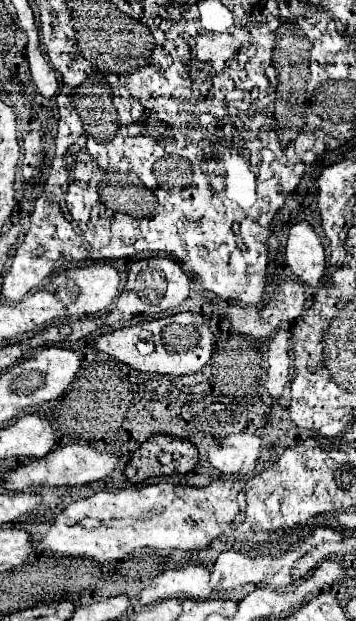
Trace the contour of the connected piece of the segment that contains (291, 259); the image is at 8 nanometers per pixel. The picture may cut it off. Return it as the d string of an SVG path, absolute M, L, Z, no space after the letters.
M296 223L290 229L286 245L286 265L306 285L316 287L324 275L326 253L318 233L308 223Z

